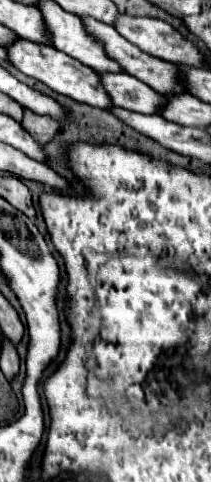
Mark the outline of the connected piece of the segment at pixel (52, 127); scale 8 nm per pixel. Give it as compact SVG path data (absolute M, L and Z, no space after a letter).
M31 109L27 111L27 117L23 117L21 123L23 123L23 129L27 129L31 137L35 137L35 141L41 145L53 139L53 135L59 131L59 123L53 117L31 113Z

